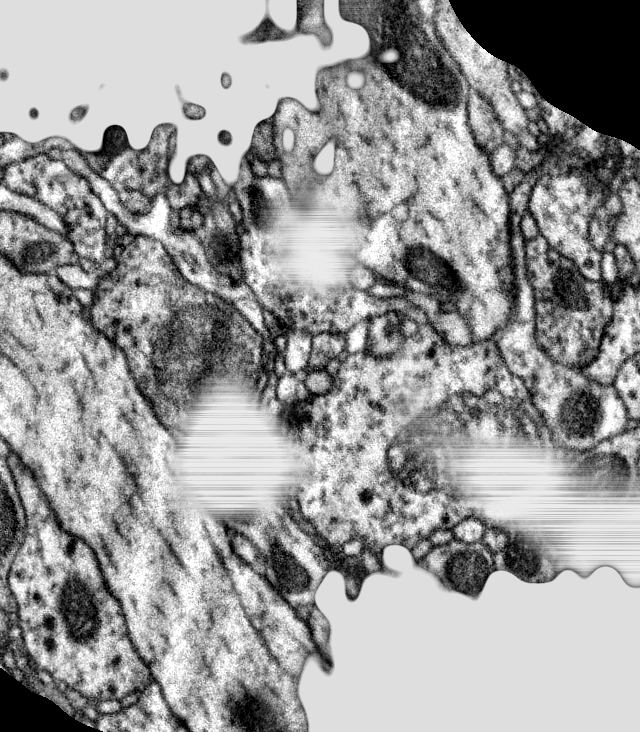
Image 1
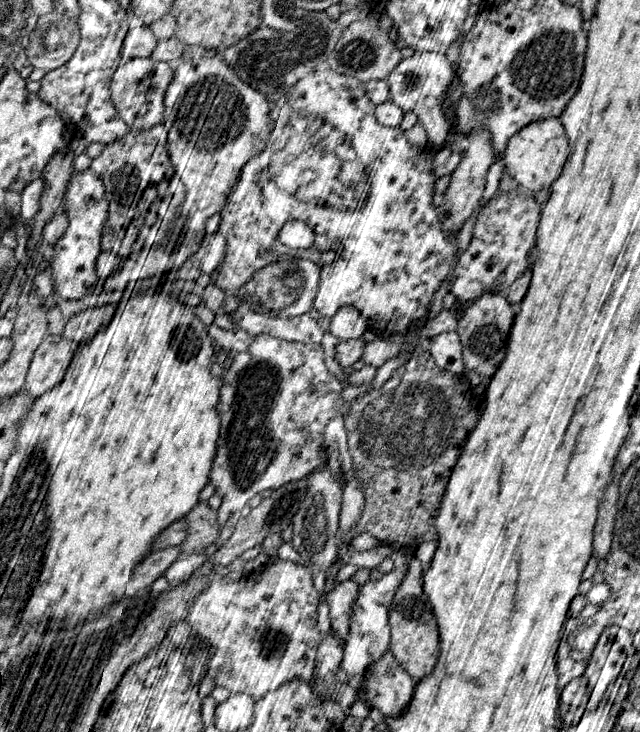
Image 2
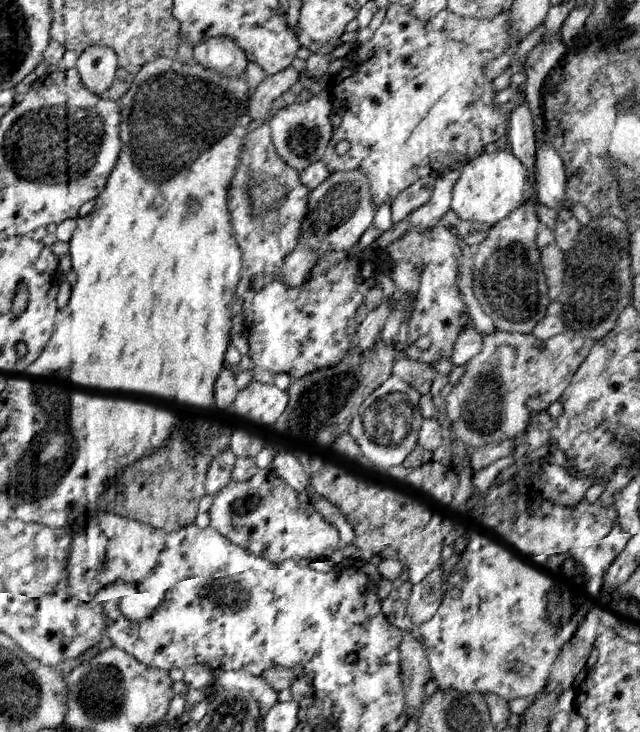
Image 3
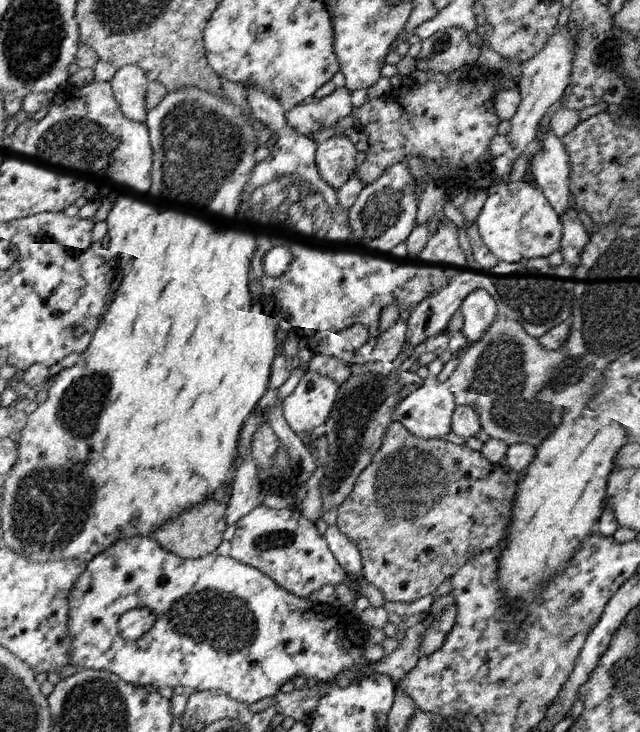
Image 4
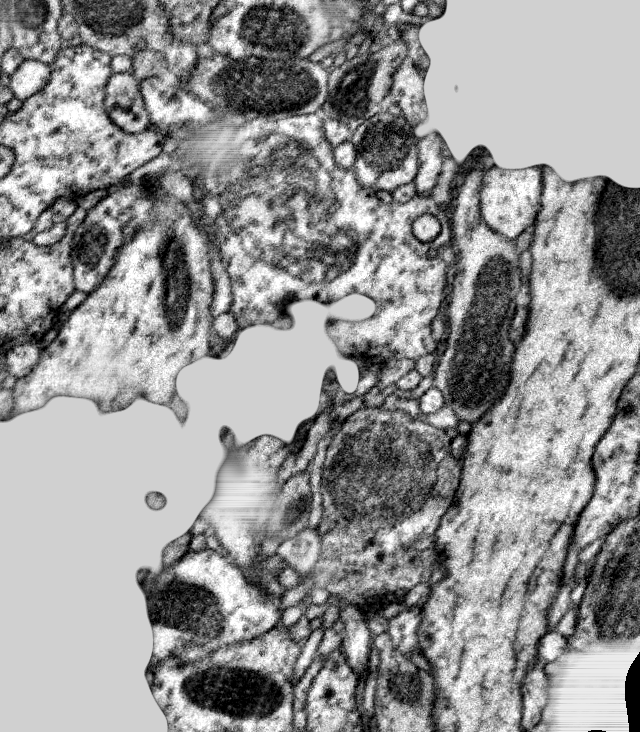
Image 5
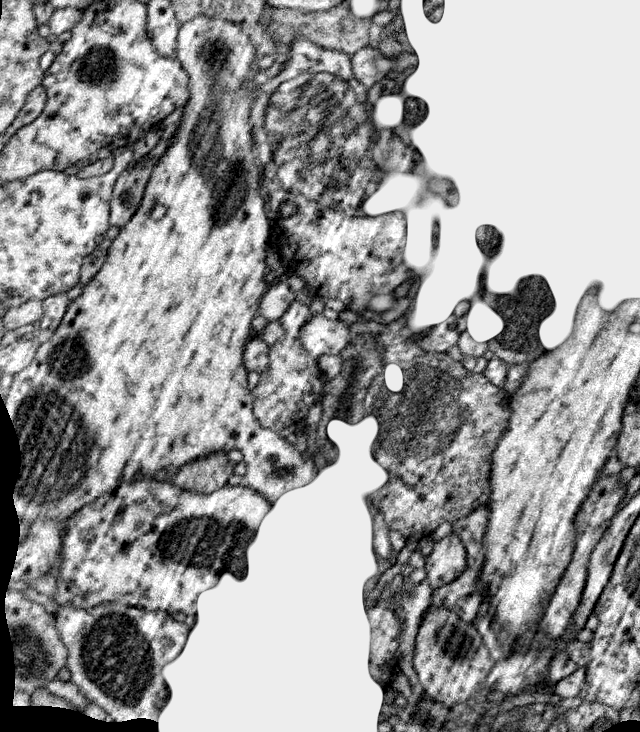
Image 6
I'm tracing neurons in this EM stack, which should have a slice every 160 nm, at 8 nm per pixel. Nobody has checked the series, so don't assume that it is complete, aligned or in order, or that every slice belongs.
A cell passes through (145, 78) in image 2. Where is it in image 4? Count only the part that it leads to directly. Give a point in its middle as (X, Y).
(130, 85)

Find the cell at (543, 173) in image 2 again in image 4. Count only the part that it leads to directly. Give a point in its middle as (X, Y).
(517, 223)

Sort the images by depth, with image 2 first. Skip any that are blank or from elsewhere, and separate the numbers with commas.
2, 1, 5, 6, 4, 3

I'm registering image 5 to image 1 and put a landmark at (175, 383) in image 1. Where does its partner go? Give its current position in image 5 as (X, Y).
(415, 484)

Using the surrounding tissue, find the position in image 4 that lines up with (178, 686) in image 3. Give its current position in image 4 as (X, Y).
(174, 705)

